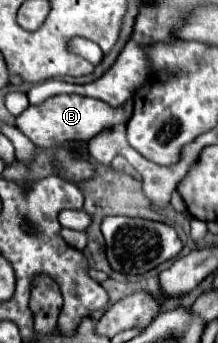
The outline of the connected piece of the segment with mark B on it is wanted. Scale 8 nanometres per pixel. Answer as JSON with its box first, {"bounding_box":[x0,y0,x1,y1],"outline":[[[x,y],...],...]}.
{"bounding_box":[17,94,127,148],"outline":[[[59,94],[43,104],[29,106],[17,116],[17,128],[37,146],[41,148],[53,148],[59,142],[65,140],[91,140],[97,132],[103,128],[109,128],[113,124],[125,124],[127,114],[123,106],[109,106],[103,100],[97,98],[85,98],[85,96],[75,96],[75,94]]]}

